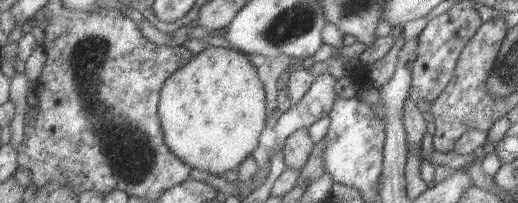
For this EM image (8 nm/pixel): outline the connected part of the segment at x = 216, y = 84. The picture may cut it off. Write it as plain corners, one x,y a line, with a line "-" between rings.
209,46
186,66
177,70
164,83
159,104
163,129
168,146
192,168
206,170
222,176
234,170
249,157
260,144
260,136
266,128
266,88
254,66
252,56
238,49

